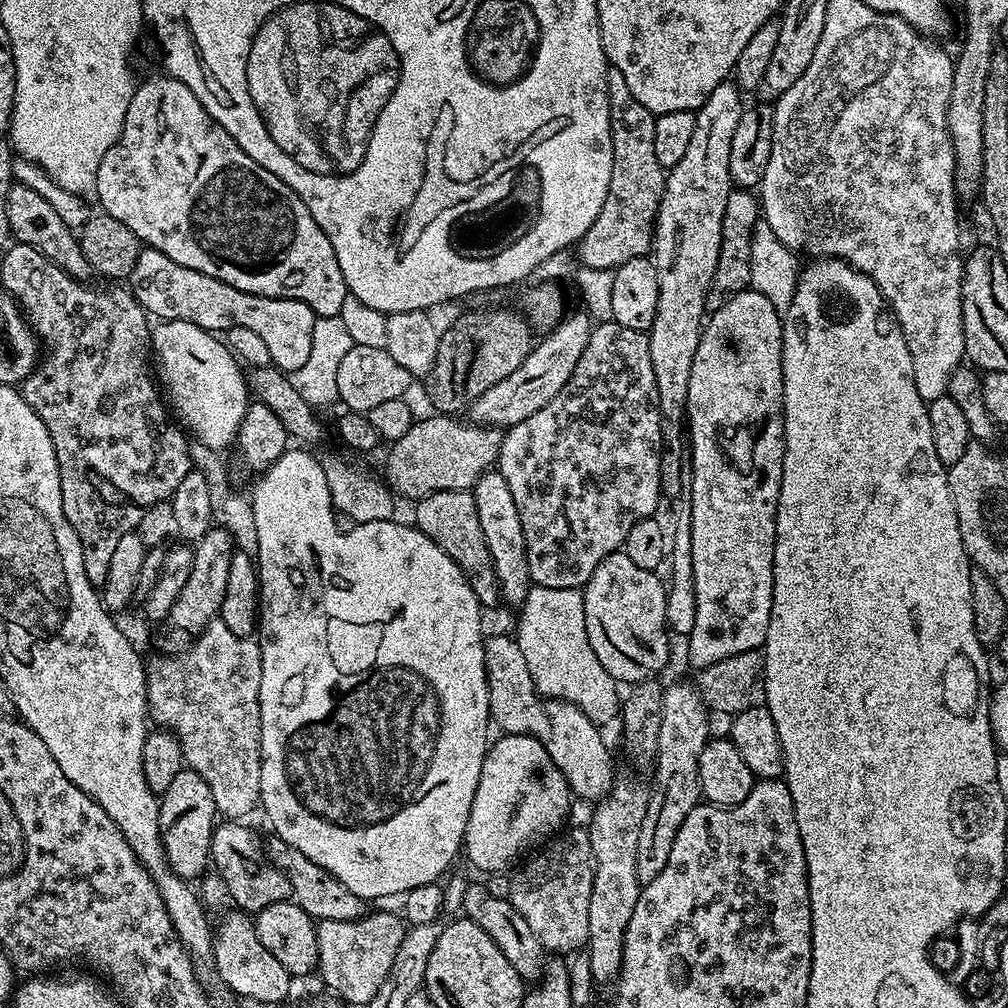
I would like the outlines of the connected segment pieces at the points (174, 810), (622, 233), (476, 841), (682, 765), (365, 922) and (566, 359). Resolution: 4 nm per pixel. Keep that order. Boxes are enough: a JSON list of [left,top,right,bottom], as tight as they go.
[[159,770,218,882],[578,67,666,269],[462,734,574,874],[638,684,710,886],[316,912,406,1006],[466,311,594,430]]

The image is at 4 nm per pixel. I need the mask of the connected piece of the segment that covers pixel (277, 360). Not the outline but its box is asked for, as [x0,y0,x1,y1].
[130,247,317,372]

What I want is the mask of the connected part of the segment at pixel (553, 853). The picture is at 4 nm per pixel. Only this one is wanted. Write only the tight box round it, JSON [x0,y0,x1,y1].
[510,827,594,954]

